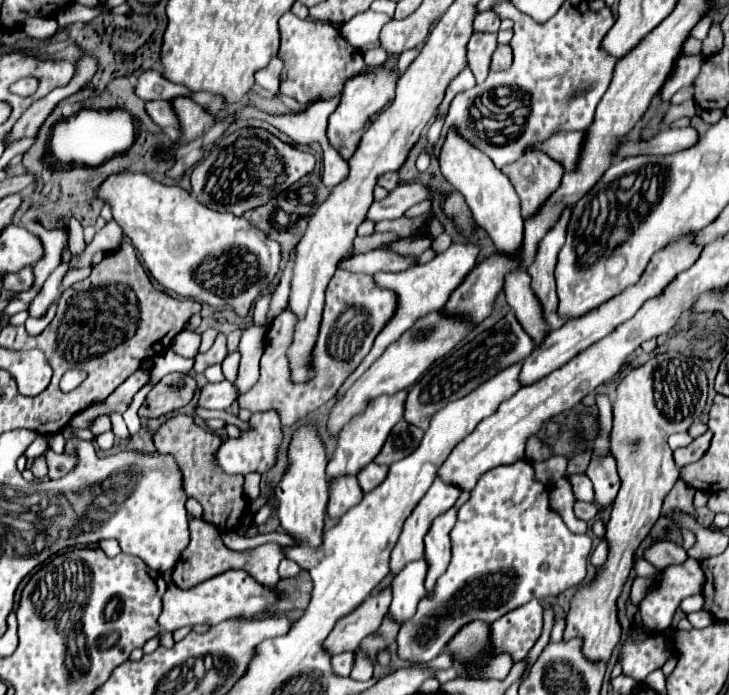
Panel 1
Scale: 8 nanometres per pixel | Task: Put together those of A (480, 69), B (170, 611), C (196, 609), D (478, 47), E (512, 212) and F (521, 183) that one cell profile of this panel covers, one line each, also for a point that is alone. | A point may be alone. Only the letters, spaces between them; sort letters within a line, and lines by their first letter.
A D
B C
E
F

